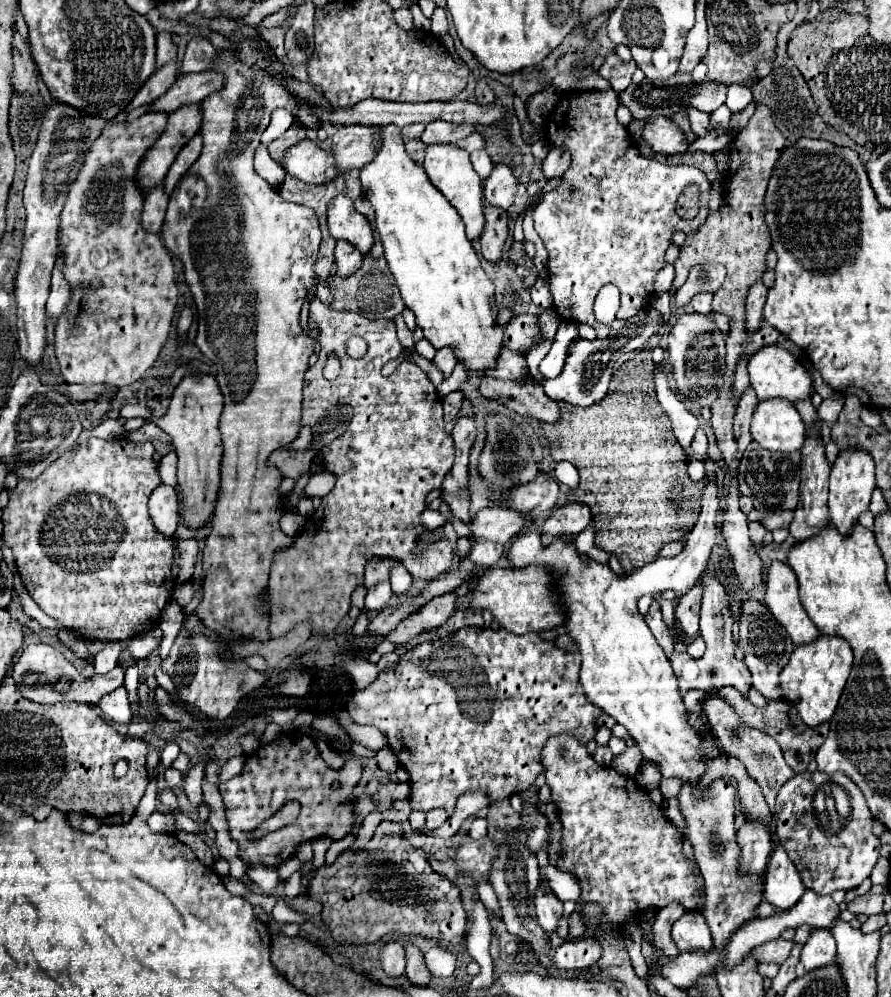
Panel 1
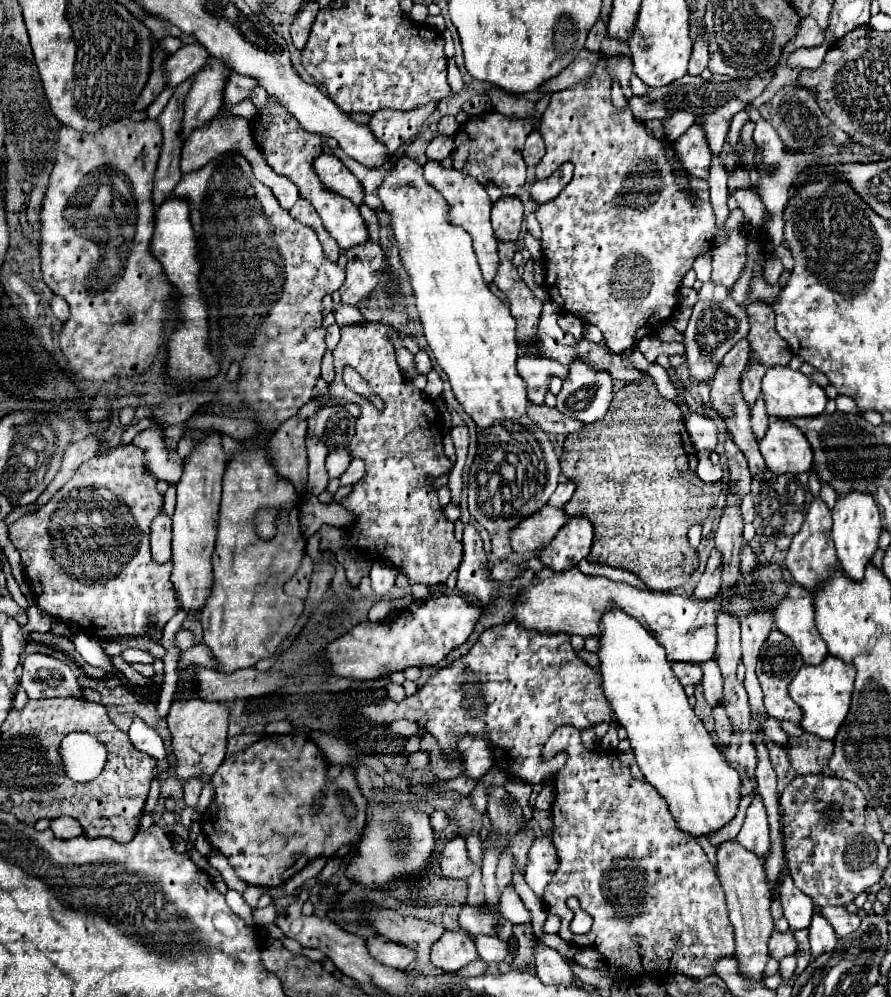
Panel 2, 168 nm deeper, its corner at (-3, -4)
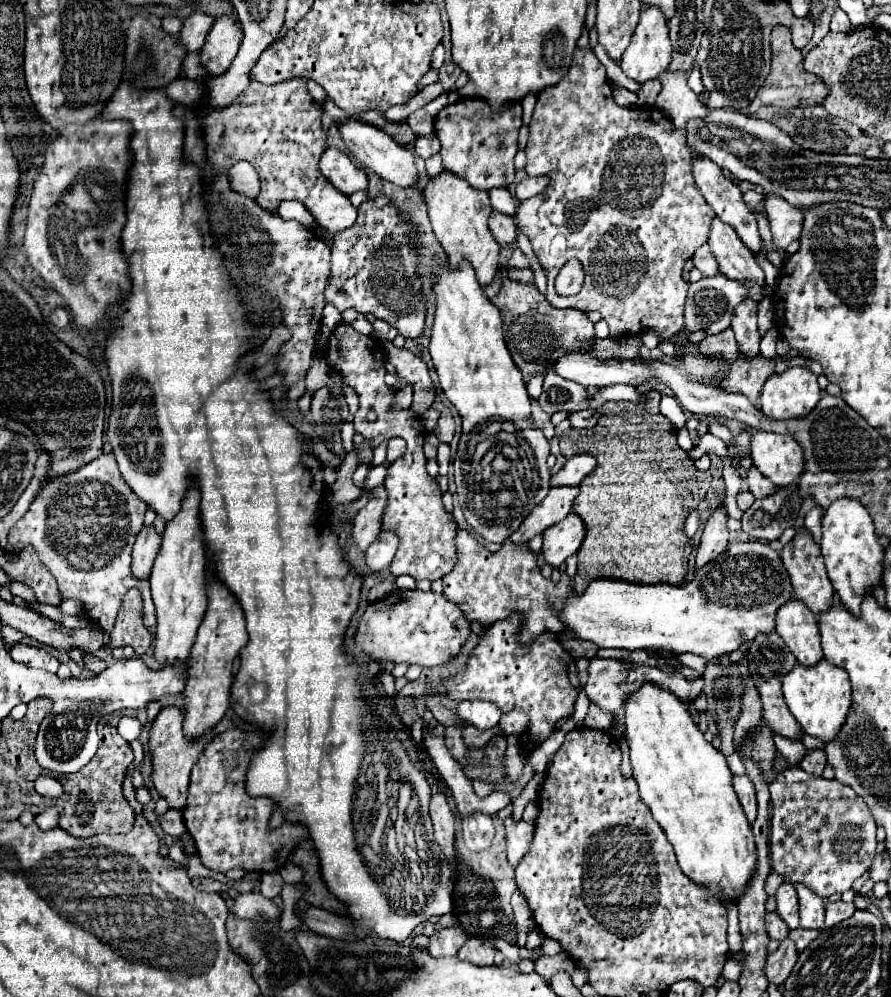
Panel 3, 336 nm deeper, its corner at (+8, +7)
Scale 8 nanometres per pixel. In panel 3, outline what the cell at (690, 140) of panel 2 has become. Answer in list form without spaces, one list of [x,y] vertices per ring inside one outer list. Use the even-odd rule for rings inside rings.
[[[691,153],[691,165],[693,165],[693,179],[697,183],[697,189],[701,191],[701,195],[705,197],[705,201],[713,207],[713,211],[725,221],[729,223],[739,239],[751,249],[751,253],[759,253],[761,249],[761,237],[759,237],[759,231],[757,231],[757,221],[755,217],[751,215],[749,207],[743,203],[743,197],[741,197],[741,191],[735,183],[731,183],[727,177],[723,177],[721,169],[711,161],[711,159],[701,159],[699,155],[693,155]]]

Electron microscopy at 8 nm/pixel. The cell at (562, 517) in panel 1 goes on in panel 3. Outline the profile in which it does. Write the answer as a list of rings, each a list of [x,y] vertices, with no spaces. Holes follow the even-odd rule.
[[[569,513],[561,523],[549,527],[543,533],[543,557],[549,565],[559,567],[569,555],[575,555],[585,537],[583,519],[577,513]]]

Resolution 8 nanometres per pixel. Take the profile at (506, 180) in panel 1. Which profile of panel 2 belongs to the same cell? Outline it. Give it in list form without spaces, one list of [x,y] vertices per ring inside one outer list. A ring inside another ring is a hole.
[[[500,198],[492,206],[492,226],[498,242],[518,242],[522,232],[524,206],[518,198]]]

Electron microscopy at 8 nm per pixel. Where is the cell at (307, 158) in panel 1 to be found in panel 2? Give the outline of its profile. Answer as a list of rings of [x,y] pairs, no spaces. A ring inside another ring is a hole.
[[[320,154],[320,158],[314,162],[314,170],[328,190],[356,202],[356,206],[362,204],[364,188],[358,178],[340,162],[340,158],[332,154]]]

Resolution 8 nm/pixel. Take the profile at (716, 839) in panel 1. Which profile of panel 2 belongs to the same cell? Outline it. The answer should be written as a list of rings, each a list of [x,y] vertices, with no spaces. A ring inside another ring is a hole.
[[[728,840],[718,846],[718,876],[726,894],[726,904],[730,912],[730,922],[736,934],[736,960],[740,962],[740,970],[750,980],[762,980],[764,966],[768,962],[768,938],[774,930],[774,922],[770,916],[772,896],[768,892],[768,882],[764,878],[762,860],[744,850],[736,840]]]

